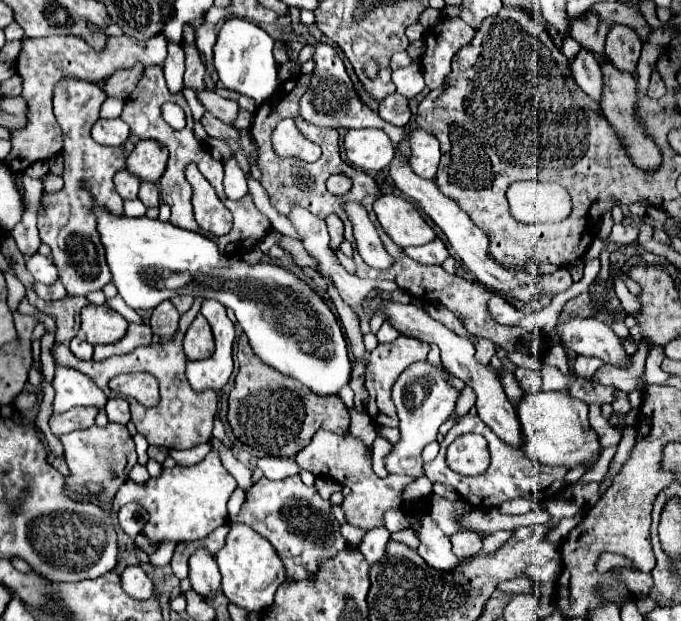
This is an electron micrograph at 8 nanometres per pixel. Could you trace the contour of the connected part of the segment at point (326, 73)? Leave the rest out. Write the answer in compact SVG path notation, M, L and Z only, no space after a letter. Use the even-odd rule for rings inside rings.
M318 43L316 53L314 53L314 61L316 61L314 77L312 77L312 83L310 83L310 91L300 101L300 115L306 121L312 121L314 125L334 127L334 129L340 129L340 127L348 127L348 129L354 129L354 127L378 127L378 129L382 129L382 131L386 131L390 135L390 139L392 139L392 143L396 147L400 143L402 135L404 135L404 129L388 125L386 121L382 121L378 117L378 113L372 113L370 107L366 107L360 101L360 97L356 95L354 85L352 85L346 69L344 69L344 63L338 57L338 53L330 45Z

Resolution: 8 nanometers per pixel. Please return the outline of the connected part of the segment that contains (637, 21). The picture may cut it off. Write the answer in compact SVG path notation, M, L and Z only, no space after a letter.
M604 1L604 3L596 3L590 9L586 21L572 21L570 37L574 37L582 45L582 49L598 55L598 63L604 65L606 63L604 43L612 25L626 25L634 29L640 35L642 43L652 31L652 27L644 21L642 13L634 5L628 5L622 1L616 1L616 3Z

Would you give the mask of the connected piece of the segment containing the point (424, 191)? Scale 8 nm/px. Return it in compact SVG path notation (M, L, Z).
M398 153L390 165L390 177L394 181L394 185L400 189L400 193L404 193L406 197L410 197L412 201L416 201L422 211L444 231L444 235L448 237L452 249L456 251L456 255L464 261L464 265L482 281L482 285L486 285L488 289L494 289L494 291L500 291L500 293L506 293L518 301L534 301L538 297L538 285L540 285L540 279L538 277L532 277L528 273L522 273L522 271L510 271L510 269L504 269L502 265L498 265L490 255L488 255L488 237L486 233L482 233L482 229L478 229L478 225L474 225L474 221L458 207L458 203L454 203L450 197L446 197L444 193L440 193L438 185L434 181L424 181L422 177L414 175L412 169L400 161Z

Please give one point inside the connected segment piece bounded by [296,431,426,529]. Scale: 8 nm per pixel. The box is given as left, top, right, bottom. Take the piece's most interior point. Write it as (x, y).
(370, 497)

